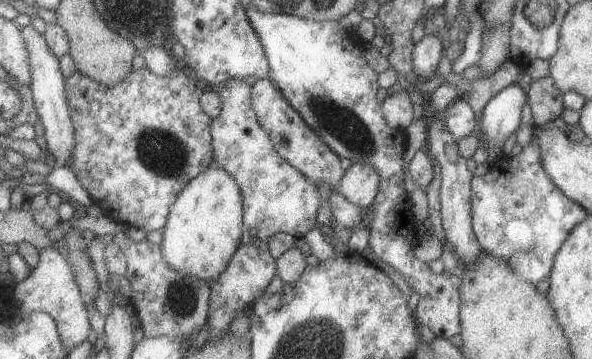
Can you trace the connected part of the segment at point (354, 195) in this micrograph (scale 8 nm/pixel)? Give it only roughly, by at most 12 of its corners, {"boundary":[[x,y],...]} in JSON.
{"boundary":[[353,163],[338,194],[368,210],[381,176],[373,166]]}

